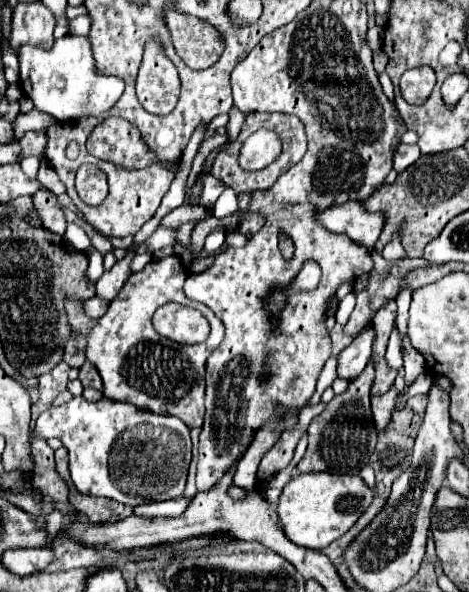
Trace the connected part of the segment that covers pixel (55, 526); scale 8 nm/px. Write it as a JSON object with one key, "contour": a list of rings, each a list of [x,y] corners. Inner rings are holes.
{"contour":[[[53,511],[53,515],[49,515],[49,519],[47,522],[47,531],[49,533],[49,542],[51,539],[59,532],[59,525],[63,523],[63,517],[61,517],[61,513],[57,513],[57,511]]]}

